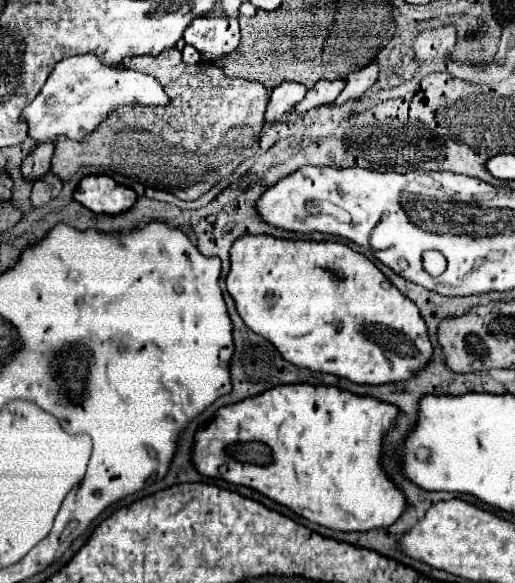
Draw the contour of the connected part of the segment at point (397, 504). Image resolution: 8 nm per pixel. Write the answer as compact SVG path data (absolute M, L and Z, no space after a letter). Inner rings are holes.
M287 384L271 388L249 400L241 400L223 406L215 412L211 424L205 430L195 432L195 446L191 454L193 468L207 478L221 478L231 484L249 486L267 498L291 508L295 514L307 518L309 522L327 526L331 530L353 532L353 530L373 530L391 526L405 510L405 496L397 486L387 480L379 464L381 442L385 430L395 422L397 408L383 404L375 398L355 396L337 386L311 386L311 384ZM245 440L265 440L273 448L273 464L269 468L261 466L239 466L227 456L225 448Z

